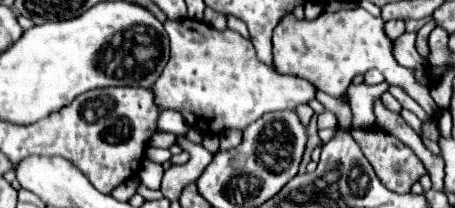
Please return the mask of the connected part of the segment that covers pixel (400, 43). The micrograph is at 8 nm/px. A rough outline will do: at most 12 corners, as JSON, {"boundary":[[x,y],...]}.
{"boundary":[[401,34],[391,50],[403,68],[425,68],[415,50],[415,34]]}

